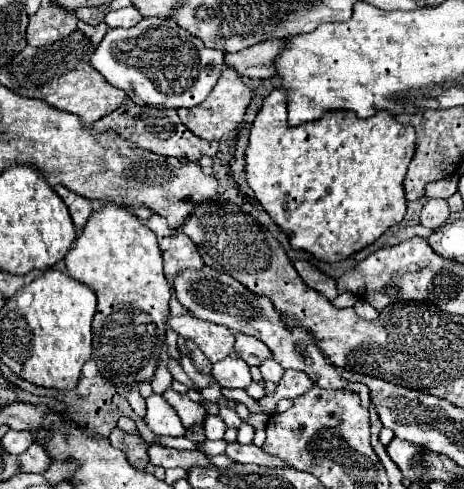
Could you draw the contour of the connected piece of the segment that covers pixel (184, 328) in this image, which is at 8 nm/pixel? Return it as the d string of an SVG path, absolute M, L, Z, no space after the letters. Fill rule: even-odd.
M193 316L171 318L169 328L173 328L179 336L195 342L195 346L211 362L225 360L235 344L235 334L231 330L227 330L225 326L219 326L219 324L203 322L203 320L193 318Z

